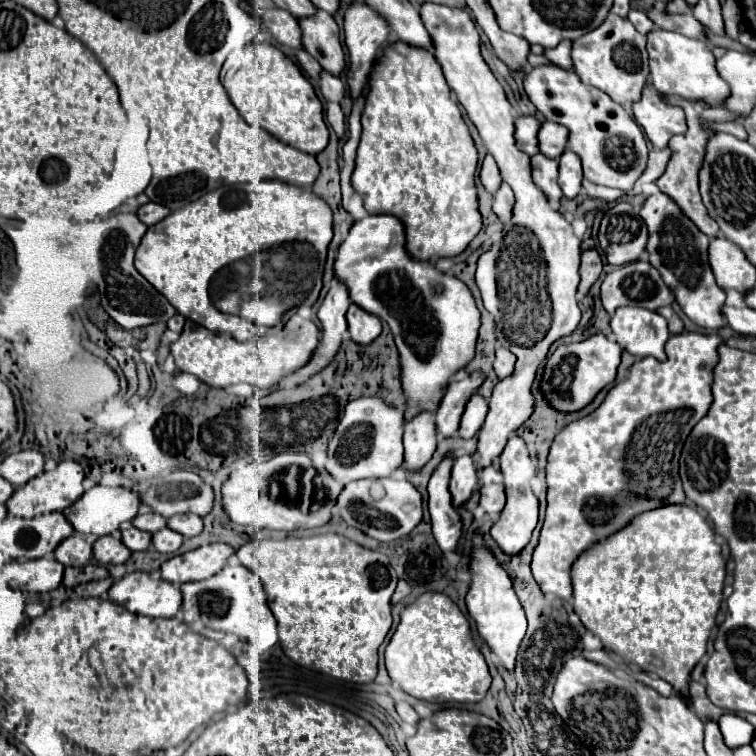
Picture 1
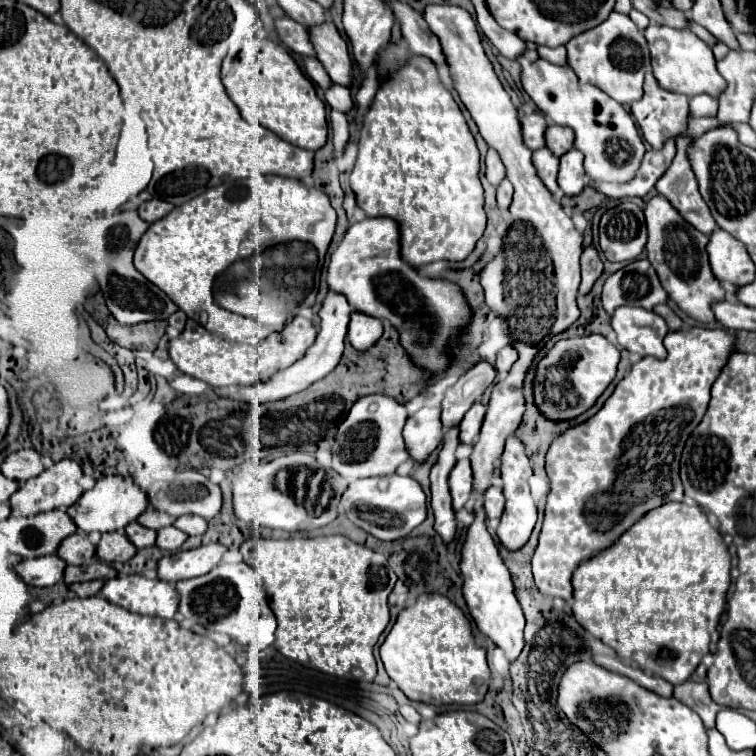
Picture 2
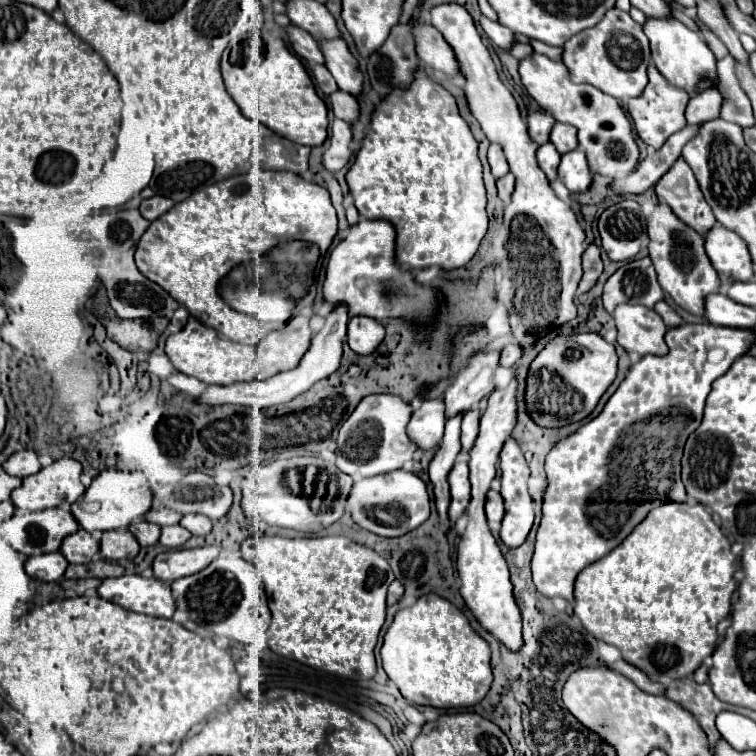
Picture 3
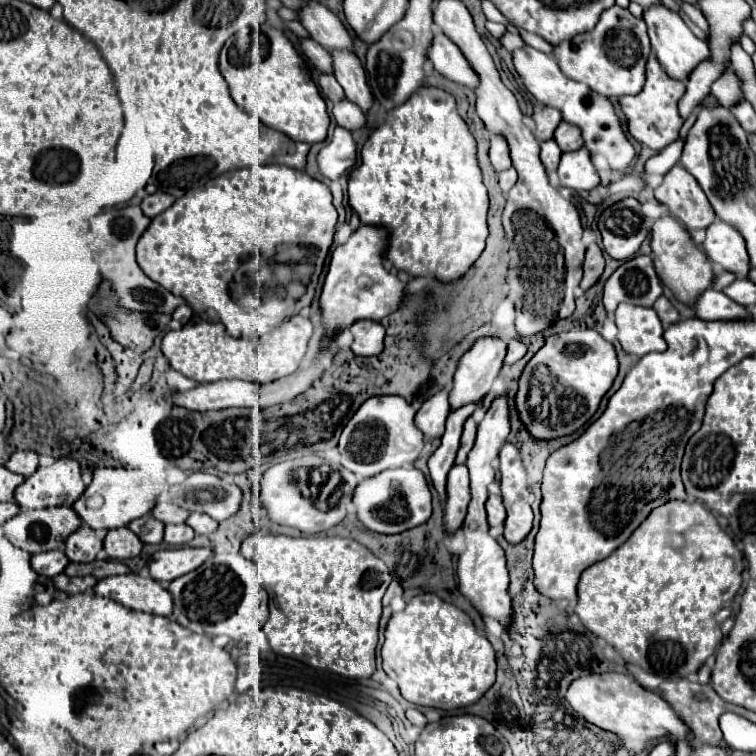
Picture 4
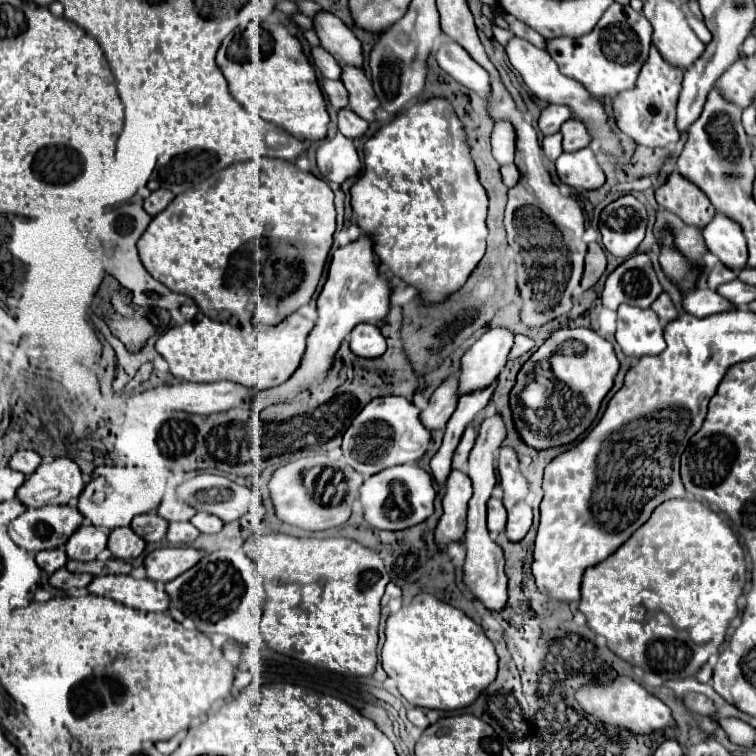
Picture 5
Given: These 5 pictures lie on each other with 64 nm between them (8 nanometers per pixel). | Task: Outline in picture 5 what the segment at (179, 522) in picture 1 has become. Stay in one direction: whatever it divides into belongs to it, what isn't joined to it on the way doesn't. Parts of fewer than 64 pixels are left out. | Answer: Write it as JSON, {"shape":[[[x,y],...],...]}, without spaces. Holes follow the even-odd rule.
{"shape":[[[198,512],[190,522],[192,522],[200,532],[208,532],[208,534],[220,532],[222,526],[224,526],[224,522],[222,522],[218,516],[206,514],[206,512]]]}

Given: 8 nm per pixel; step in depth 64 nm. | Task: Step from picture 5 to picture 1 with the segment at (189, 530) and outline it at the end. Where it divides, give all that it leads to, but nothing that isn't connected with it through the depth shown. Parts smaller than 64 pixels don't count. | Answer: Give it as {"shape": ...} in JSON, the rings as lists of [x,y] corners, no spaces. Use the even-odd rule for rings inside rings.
{"shape":[[[162,528],[152,536],[152,548],[162,554],[174,554],[182,546],[182,536],[170,528]]]}

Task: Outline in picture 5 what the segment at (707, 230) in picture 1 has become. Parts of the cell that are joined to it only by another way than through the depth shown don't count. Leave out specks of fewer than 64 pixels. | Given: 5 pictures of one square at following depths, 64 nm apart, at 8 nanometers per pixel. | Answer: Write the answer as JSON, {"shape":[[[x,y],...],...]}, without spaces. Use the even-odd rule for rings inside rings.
{"shape":[[[672,172],[666,184],[656,188],[656,202],[686,224],[698,228],[704,228],[716,214],[706,194],[678,172]]]}

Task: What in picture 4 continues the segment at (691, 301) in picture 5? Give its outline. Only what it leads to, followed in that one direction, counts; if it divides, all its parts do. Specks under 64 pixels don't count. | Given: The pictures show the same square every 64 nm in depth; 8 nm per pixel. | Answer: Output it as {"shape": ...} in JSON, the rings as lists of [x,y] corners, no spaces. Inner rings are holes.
{"shape":[[[708,288],[694,302],[694,312],[700,320],[744,320],[748,318],[746,308],[730,300],[726,294]]]}

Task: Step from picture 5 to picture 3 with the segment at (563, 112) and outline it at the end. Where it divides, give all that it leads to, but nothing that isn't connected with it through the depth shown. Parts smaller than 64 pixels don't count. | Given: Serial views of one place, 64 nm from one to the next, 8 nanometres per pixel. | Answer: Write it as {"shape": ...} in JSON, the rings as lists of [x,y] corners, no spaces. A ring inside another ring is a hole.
{"shape":[[[532,112],[528,116],[528,130],[534,142],[538,144],[546,144],[550,140],[550,130],[556,124],[554,116],[550,116],[548,112]]]}

